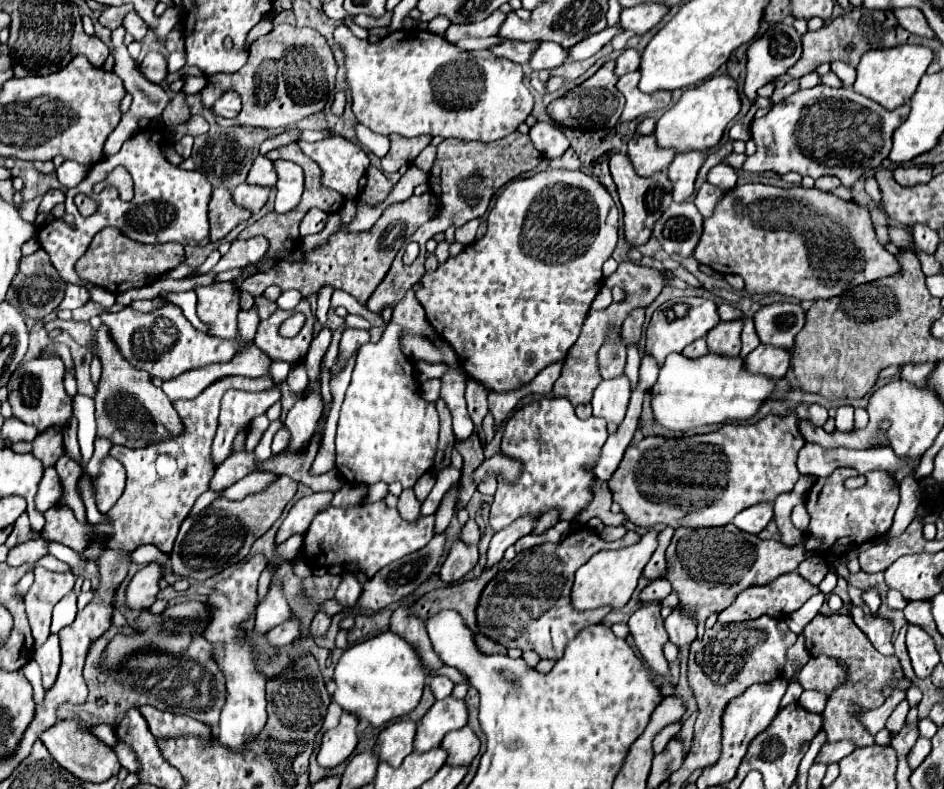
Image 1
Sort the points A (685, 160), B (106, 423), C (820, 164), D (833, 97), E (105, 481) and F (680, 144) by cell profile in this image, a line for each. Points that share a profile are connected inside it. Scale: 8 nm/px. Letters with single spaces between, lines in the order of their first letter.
A
B
C D
E
F

